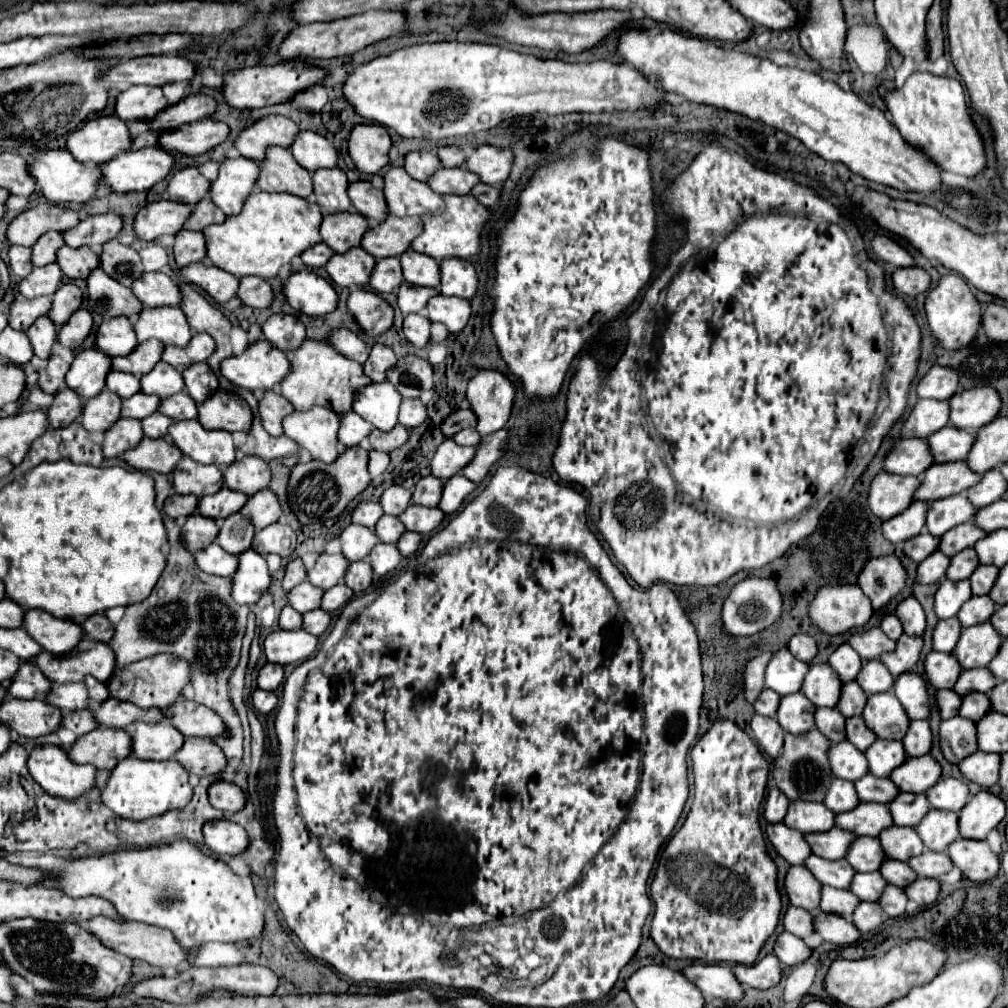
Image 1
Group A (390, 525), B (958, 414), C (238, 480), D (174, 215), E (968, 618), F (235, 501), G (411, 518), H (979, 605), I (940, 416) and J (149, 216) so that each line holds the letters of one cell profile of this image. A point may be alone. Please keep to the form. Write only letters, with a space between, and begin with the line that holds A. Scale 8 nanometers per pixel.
A
B
C
D J
E H
F
G
I

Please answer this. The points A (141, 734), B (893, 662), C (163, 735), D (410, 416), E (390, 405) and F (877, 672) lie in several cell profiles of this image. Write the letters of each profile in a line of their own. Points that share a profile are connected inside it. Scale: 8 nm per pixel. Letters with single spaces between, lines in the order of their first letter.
A C
B
D
E
F

